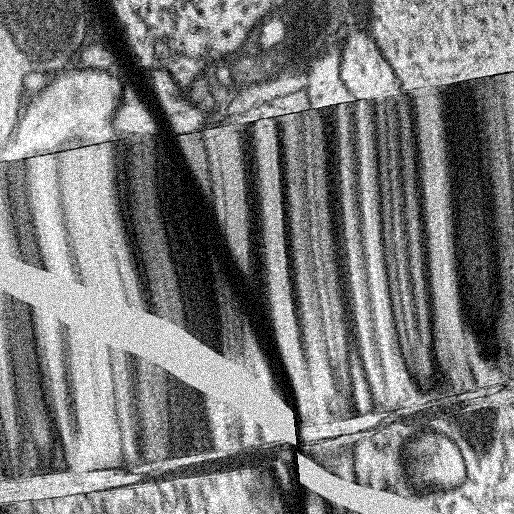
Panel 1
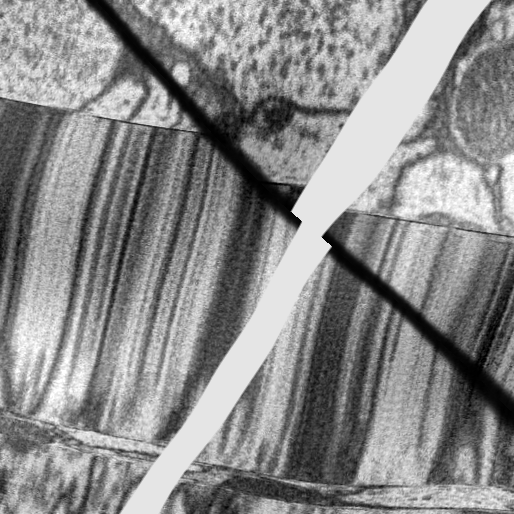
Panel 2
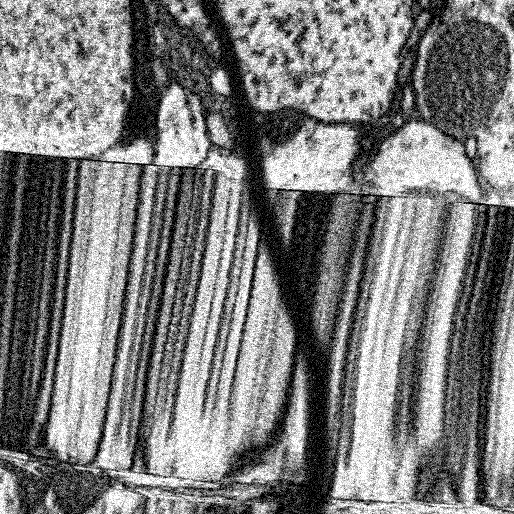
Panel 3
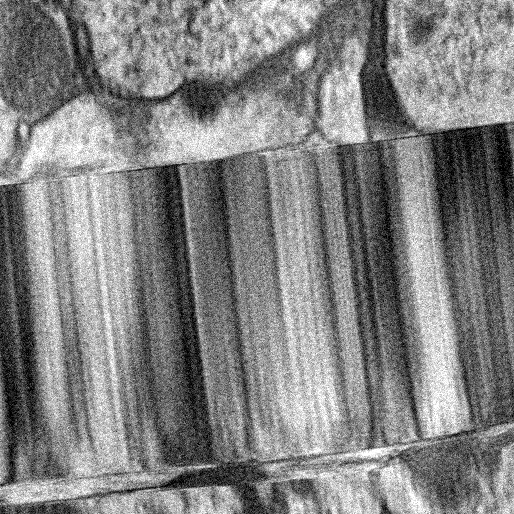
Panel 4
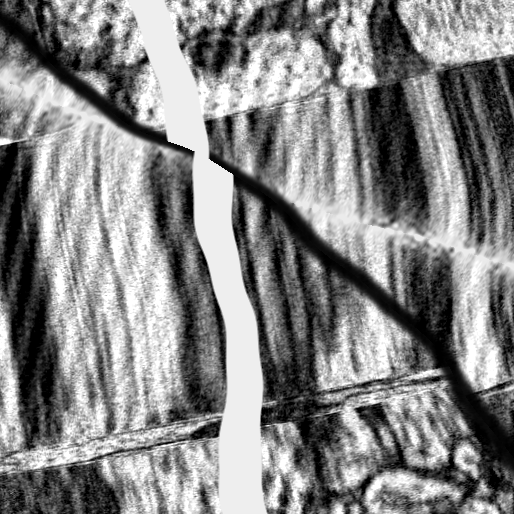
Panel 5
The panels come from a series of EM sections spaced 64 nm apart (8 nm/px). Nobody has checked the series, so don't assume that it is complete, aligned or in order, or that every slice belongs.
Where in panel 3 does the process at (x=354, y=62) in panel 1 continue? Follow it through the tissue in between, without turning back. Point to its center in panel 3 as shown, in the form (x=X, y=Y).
(x=138, y=152)

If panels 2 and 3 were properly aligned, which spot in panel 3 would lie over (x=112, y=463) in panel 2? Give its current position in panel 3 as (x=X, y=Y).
(x=164, y=503)

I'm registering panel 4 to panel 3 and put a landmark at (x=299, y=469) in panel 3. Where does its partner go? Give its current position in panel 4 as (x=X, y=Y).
(x=236, y=451)

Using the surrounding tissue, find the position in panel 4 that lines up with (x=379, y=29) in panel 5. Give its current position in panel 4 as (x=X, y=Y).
(x=370, y=86)

